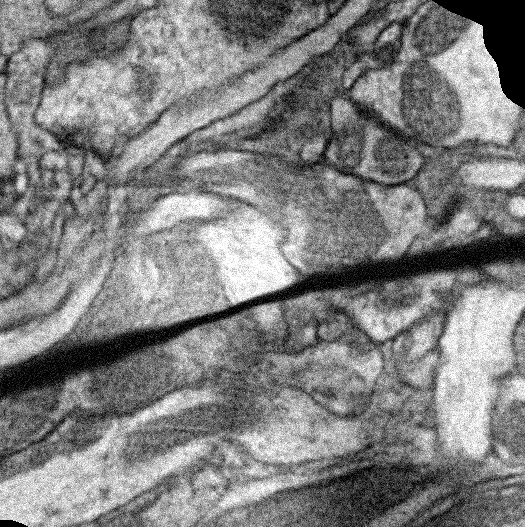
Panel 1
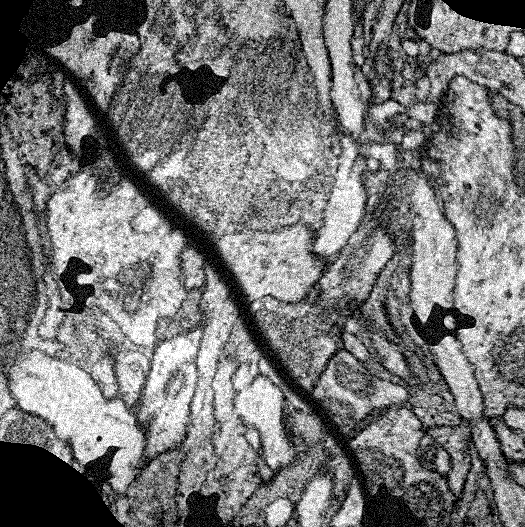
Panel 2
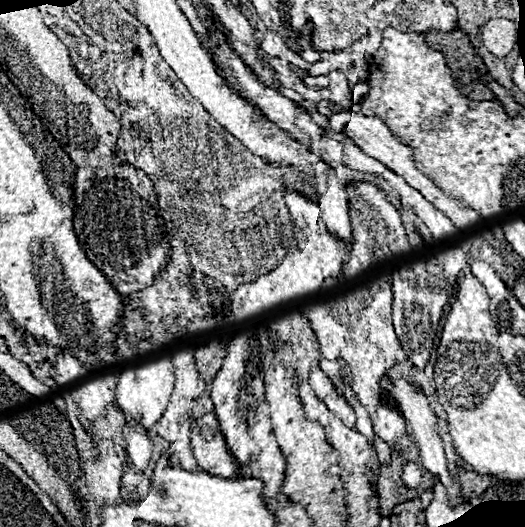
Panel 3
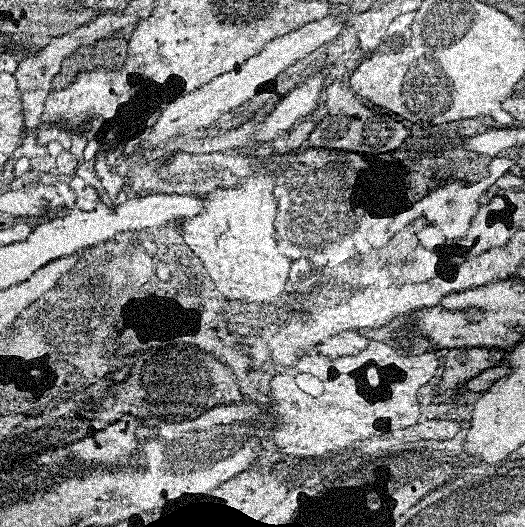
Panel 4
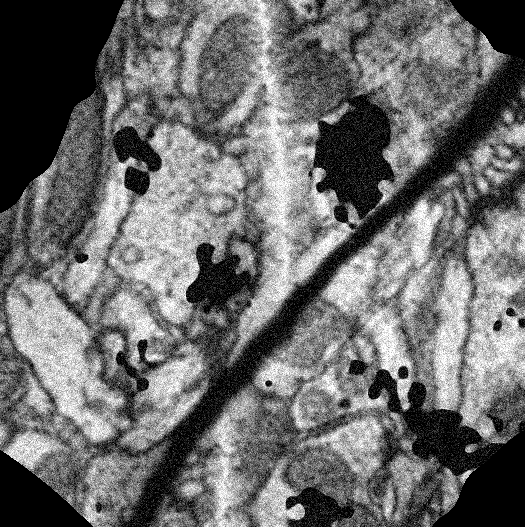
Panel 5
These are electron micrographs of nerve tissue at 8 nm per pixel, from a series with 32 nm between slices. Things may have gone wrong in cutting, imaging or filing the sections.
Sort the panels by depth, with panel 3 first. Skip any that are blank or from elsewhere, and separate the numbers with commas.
3, 1, 2, 4, 5

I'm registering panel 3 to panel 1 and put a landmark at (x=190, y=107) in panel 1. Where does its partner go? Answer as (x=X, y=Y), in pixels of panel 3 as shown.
(x=424, y=168)

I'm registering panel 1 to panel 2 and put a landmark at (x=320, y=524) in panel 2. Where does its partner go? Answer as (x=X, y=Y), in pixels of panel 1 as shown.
(x=514, y=160)

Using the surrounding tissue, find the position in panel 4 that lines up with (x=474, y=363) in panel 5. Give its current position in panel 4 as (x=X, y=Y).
(x=240, y=52)

